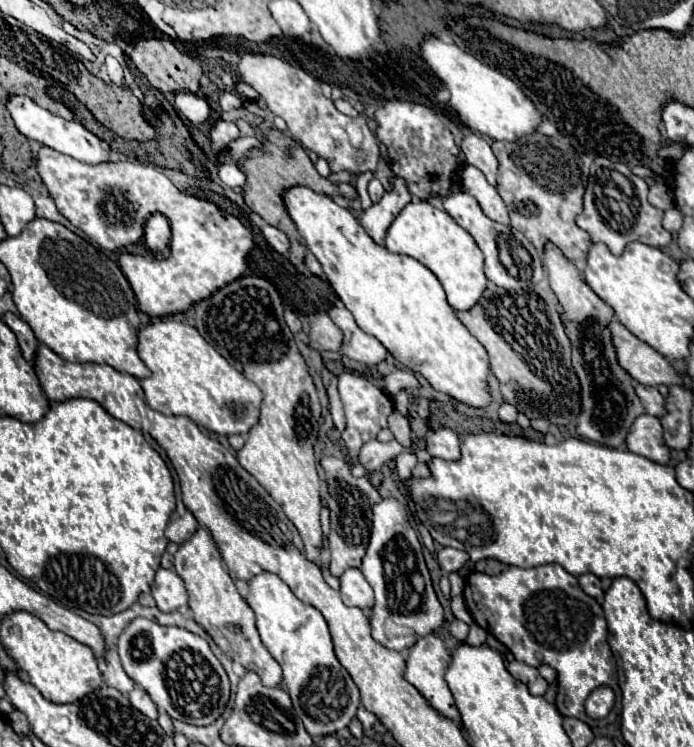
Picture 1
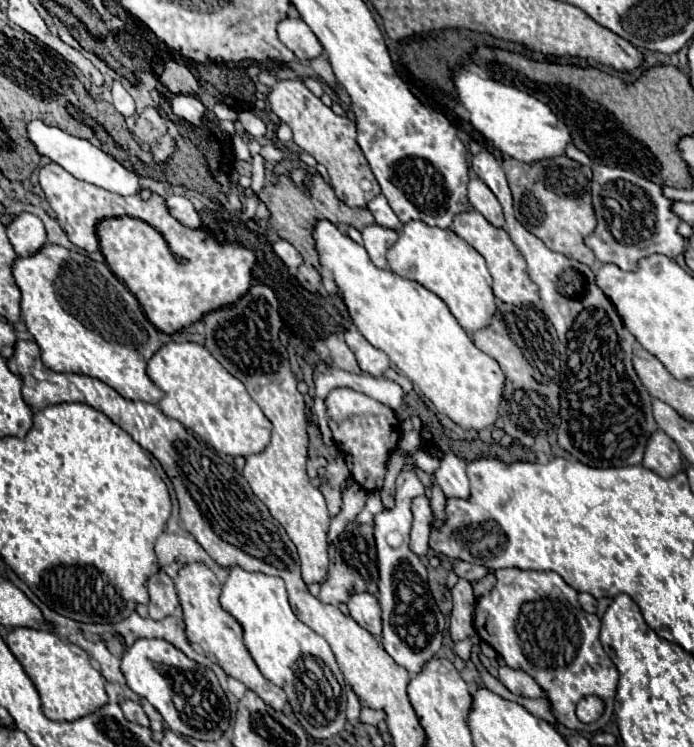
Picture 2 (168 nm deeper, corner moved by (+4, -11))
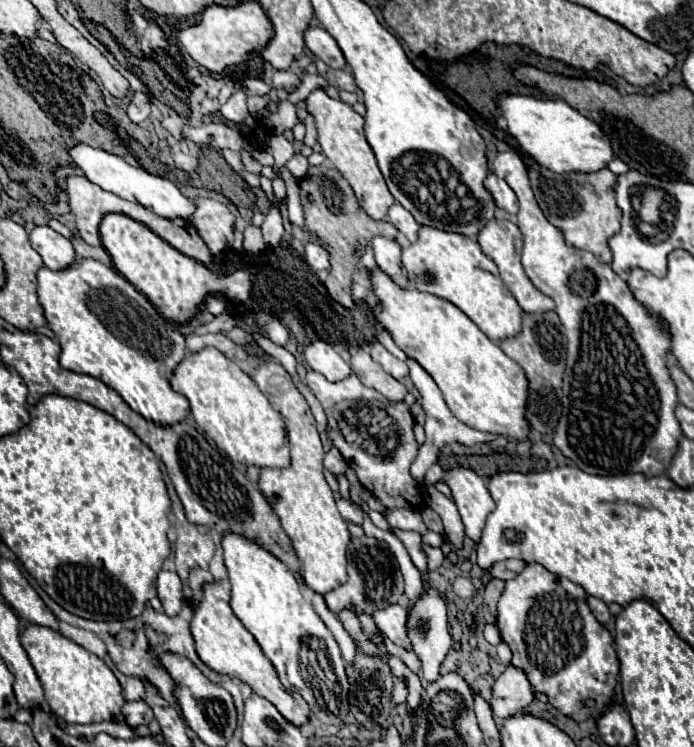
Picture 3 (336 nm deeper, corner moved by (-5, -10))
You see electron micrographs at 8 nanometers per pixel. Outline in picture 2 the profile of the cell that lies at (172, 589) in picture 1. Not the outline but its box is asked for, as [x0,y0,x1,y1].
[148,571,178,621]

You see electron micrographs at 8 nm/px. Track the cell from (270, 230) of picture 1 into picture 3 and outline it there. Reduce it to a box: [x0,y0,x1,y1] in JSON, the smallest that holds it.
[303,242,329,278]

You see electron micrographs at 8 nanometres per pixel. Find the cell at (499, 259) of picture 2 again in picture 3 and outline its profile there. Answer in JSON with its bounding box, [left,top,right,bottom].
[477,218,555,312]

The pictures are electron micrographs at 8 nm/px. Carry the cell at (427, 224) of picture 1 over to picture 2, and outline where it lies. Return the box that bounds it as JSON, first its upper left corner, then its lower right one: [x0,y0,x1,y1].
[386,221,496,333]

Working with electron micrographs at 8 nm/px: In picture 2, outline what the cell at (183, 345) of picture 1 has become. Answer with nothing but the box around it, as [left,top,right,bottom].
[148,343,272,457]

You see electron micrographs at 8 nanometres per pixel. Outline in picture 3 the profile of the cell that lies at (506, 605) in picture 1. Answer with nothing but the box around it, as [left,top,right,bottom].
[495,564,619,722]

